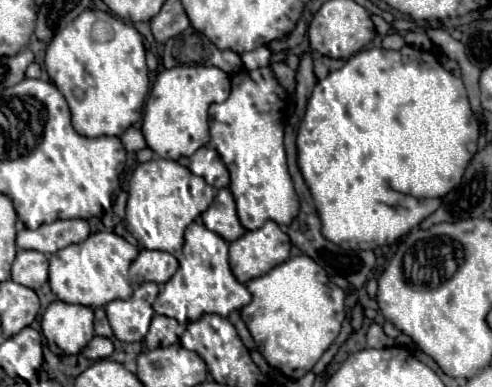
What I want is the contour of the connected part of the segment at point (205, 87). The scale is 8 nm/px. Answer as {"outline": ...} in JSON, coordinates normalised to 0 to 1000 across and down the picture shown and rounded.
{"outline":[[[362,168],[321,189],[313,225],[301,245],[289,344],[305,385],[329,411],[386,406],[402,380],[427,364],[423,344],[423,276],[435,261],[455,261],[467,240],[467,199],[443,173],[386,173]]]}

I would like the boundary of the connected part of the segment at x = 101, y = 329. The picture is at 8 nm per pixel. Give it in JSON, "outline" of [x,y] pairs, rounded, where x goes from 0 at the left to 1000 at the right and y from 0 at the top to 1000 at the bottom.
{"outline":[[[195,798],[195,809],[191,809],[191,855],[203,871],[228,871],[228,850],[224,850],[215,809],[207,798]]]}

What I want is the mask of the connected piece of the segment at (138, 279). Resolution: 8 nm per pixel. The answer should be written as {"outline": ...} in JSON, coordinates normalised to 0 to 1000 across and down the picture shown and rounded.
{"outline":[[[285,643],[280,664],[268,674],[268,685],[260,695],[260,716],[264,716],[268,736],[297,731],[297,726],[333,736],[354,711],[362,687],[362,669],[350,654]]]}

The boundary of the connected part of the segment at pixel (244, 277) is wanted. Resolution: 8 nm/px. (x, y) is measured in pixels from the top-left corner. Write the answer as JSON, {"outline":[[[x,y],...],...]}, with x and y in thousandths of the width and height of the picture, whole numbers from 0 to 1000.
{"outline":[[[541,571],[520,597],[500,597],[467,628],[467,690],[488,731],[541,711],[589,664],[589,618],[557,576]]]}

